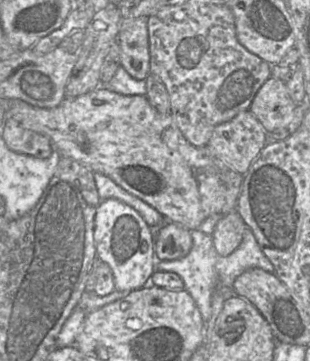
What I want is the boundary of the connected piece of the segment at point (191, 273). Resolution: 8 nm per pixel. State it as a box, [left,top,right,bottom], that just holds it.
[156,227,275,325]

